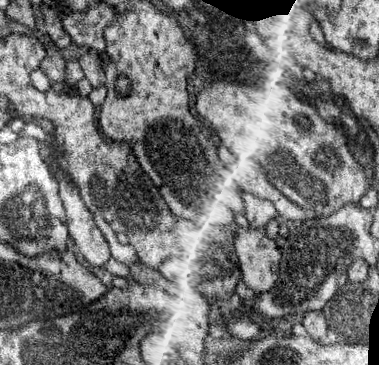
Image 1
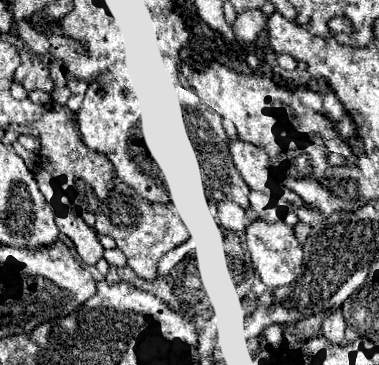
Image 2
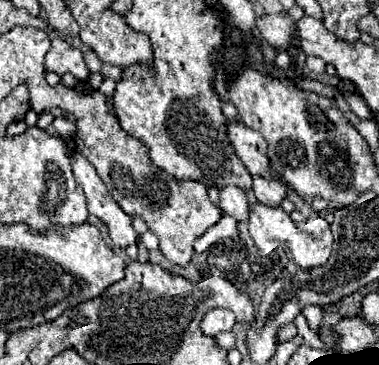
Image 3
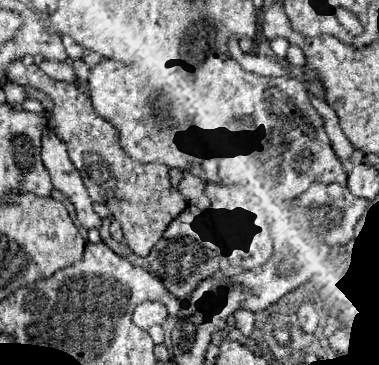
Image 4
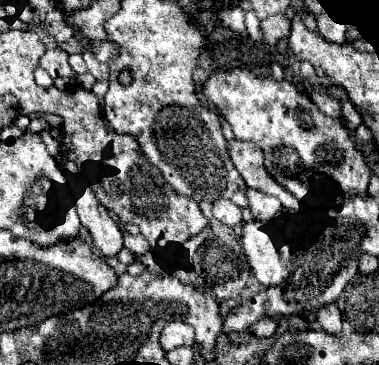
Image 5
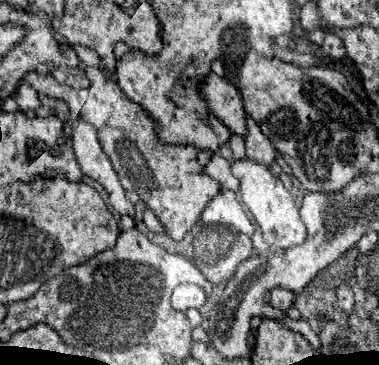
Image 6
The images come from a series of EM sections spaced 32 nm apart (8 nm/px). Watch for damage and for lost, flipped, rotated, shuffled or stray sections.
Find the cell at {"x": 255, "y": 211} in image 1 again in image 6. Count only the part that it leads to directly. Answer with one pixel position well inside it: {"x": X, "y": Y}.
{"x": 259, "y": 148}

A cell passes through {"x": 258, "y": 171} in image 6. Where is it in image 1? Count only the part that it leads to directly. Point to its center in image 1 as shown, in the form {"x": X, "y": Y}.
{"x": 261, "y": 257}

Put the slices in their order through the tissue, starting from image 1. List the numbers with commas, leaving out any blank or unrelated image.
1, 5, 2, 3, 4, 6

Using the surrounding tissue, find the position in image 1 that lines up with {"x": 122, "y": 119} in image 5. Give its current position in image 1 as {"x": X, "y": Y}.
{"x": 116, "y": 129}

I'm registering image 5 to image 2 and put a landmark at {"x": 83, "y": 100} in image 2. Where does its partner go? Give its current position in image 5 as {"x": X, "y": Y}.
{"x": 107, "y": 87}

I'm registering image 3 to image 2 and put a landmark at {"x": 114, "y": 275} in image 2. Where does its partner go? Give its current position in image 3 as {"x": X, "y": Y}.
{"x": 147, "y": 258}

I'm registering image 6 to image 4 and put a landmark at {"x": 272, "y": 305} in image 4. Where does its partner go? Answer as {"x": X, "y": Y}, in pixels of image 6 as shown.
{"x": 308, "y": 283}

